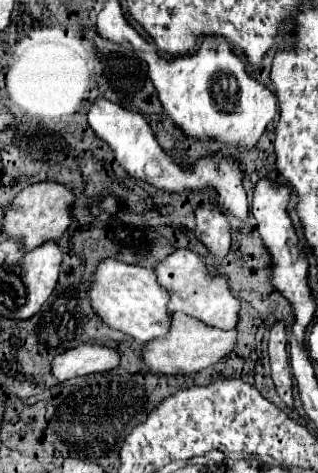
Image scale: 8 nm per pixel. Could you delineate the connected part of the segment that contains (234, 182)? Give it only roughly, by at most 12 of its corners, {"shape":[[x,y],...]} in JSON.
{"shape":[[99,99],[95,135],[137,181],[159,191],[213,191],[251,217],[241,169],[221,155],[181,169],[147,119]]}

